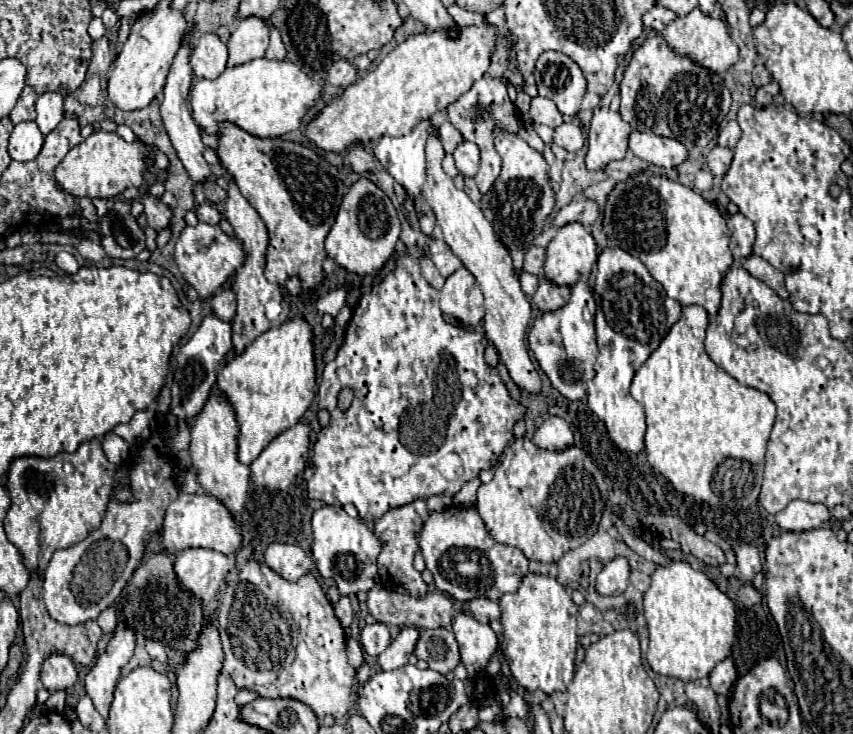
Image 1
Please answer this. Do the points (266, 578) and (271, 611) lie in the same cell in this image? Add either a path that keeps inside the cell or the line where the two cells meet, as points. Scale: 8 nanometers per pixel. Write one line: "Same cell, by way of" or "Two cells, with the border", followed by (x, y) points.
Same cell, by way of (275, 588)

